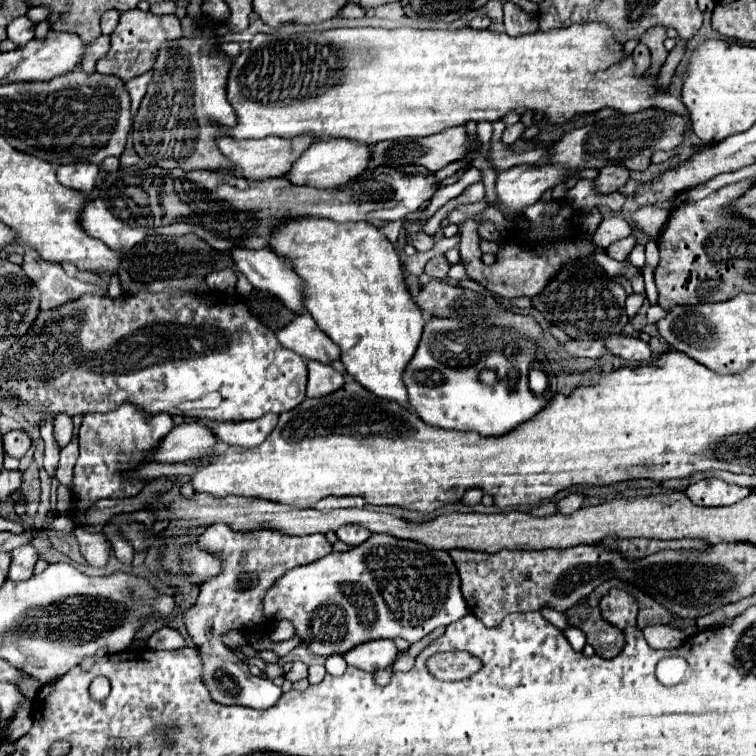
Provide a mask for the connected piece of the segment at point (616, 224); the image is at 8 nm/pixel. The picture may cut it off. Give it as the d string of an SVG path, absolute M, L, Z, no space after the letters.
M616 217L604 219L593 235L594 242L604 249L613 242L632 234L633 228L624 219Z

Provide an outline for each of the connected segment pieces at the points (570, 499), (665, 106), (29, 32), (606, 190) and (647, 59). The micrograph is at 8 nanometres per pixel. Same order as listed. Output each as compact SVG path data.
M570 494L570 496L566 496L566 498L562 498L560 502L558 502L558 512L560 514L572 514L574 510L578 510L580 506L582 506L582 496L580 494Z
M660 94L656 96L656 108L662 108L662 110L668 110L668 112L676 112L684 118L688 118L688 110L686 106L682 104L682 100L678 96L672 96L672 94Z
M20 16L20 18L14 18L10 24L8 24L8 38L16 44L16 46L24 46L26 42L30 42L34 38L34 22L28 20L26 16Z
M604 166L600 172L598 172L598 178L594 180L594 188L600 192L600 194L612 194L616 192L620 186L624 186L628 180L628 170L624 170L622 166Z
M642 42L636 46L636 50L634 50L634 62L636 62L636 70L638 70L638 74L642 74L646 68L650 68L650 64L652 64L652 56L650 56L650 50L648 50L648 46L644 46Z

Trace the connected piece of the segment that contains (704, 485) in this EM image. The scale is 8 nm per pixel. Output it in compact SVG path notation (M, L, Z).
M718 478L700 480L686 488L686 496L696 506L730 506L730 504L746 498L748 494L750 494L750 488L732 486Z

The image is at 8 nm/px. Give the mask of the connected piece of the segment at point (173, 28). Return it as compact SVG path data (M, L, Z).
M138 8L122 12L120 22L110 36L110 50L104 56L104 66L102 66L102 58L100 58L100 62L96 62L96 72L112 74L112 76L118 76L124 82L128 82L128 80L152 70L160 46L164 42L176 40L180 36L182 36L182 26L174 14L156 16L152 12L142 12Z

